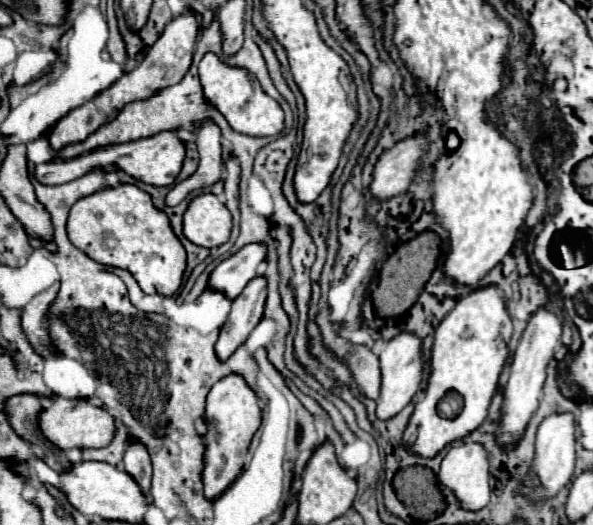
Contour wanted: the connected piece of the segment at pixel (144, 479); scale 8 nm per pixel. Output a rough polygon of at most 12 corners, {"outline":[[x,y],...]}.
{"outline":[[128,445],[124,471],[148,495],[152,465],[144,445]]}

